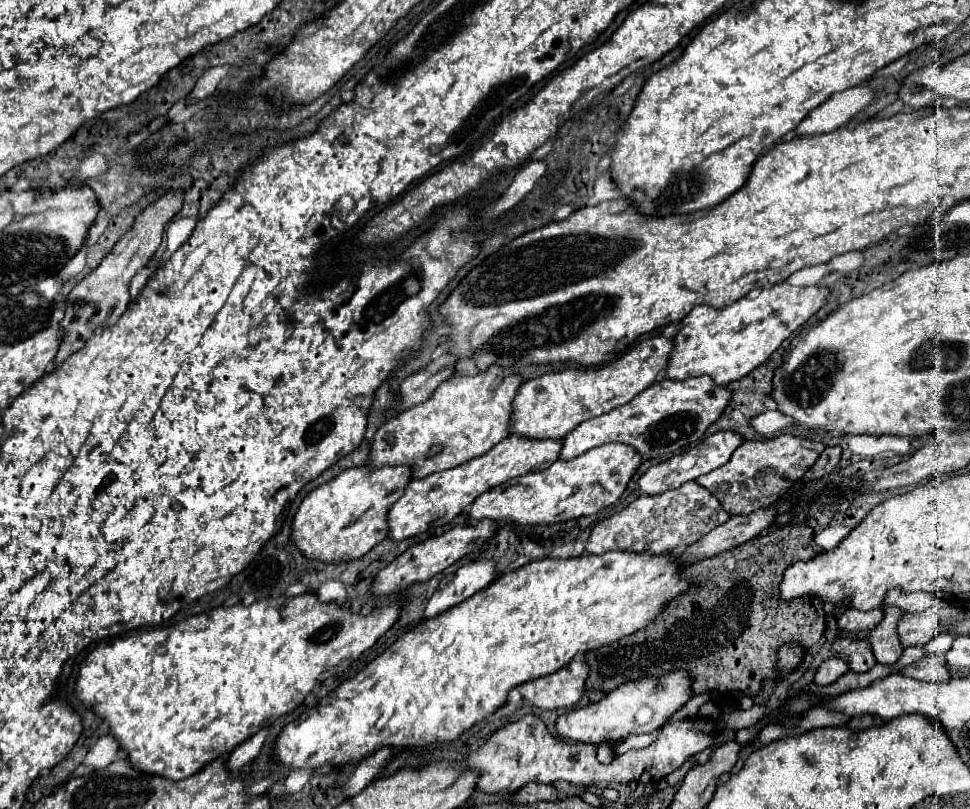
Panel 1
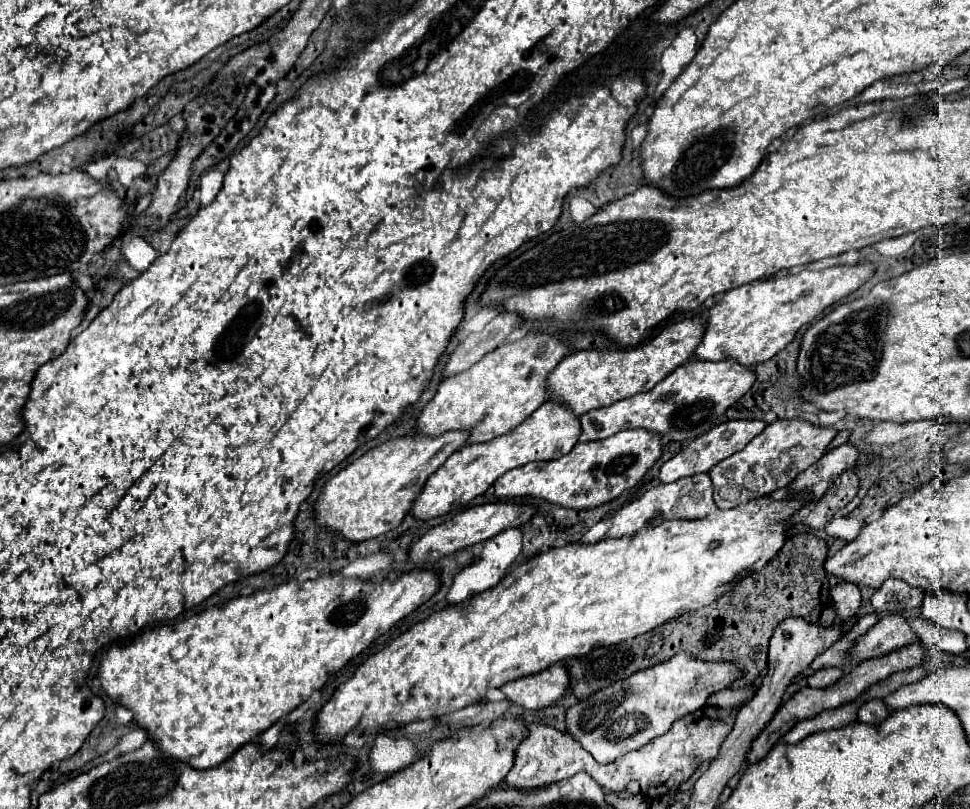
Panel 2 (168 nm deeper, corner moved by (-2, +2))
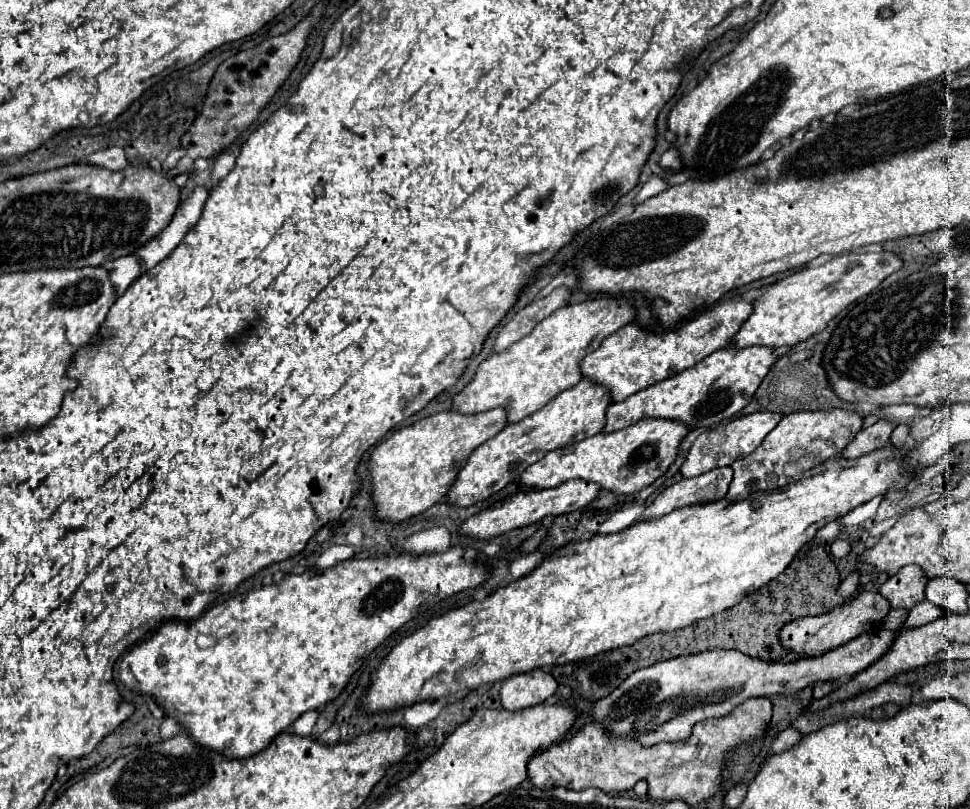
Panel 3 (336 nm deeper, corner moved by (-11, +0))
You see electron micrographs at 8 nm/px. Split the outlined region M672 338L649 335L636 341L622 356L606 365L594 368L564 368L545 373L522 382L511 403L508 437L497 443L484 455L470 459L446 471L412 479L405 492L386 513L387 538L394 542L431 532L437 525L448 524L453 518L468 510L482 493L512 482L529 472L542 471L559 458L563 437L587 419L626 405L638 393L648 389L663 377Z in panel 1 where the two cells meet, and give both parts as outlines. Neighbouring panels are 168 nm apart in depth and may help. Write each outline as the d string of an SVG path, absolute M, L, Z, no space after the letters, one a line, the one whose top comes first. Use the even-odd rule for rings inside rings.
M649 335L636 341L622 356L606 365L564 368L522 382L511 403L509 435L535 440L563 440L567 433L583 421L600 417L615 407L626 405L635 395L656 383L656 380L663 377L671 349L672 338Z
M508 435L480 457L470 459L458 467L427 475L422 479L412 479L407 484L403 496L387 510L387 538L390 541L403 542L421 533L431 532L437 525L448 524L453 518L467 511L475 499L489 489L512 482L529 472L549 468L555 460L558 460L561 444L562 440L535 440Z

